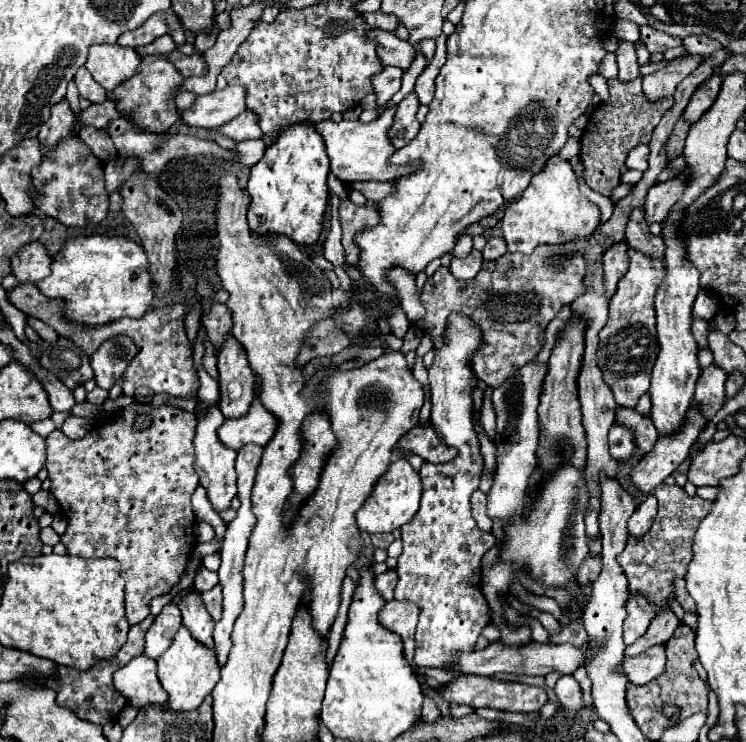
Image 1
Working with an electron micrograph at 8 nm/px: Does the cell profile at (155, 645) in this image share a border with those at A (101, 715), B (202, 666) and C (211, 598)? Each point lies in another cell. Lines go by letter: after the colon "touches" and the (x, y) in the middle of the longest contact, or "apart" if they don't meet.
A: touches (145, 635)
B: touches (170, 643)
C: apart

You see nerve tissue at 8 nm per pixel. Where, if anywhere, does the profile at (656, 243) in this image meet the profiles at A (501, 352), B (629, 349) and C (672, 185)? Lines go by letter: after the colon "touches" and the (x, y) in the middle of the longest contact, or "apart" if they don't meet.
A: touches (627, 220)
B: touches (645, 254)
C: touches (644, 219)

